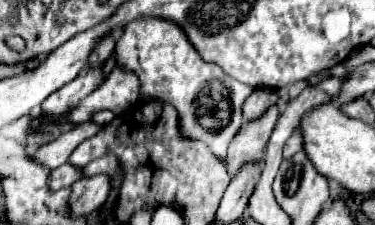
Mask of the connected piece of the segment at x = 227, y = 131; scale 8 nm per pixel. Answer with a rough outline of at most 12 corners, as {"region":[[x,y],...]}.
{"region":[[136,19],[116,65],[178,109],[220,159],[252,87],[200,59],[184,31]]}

